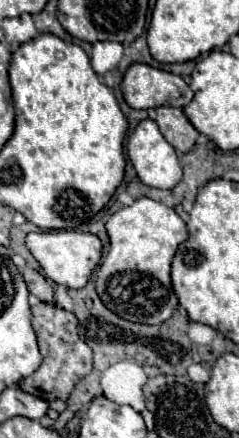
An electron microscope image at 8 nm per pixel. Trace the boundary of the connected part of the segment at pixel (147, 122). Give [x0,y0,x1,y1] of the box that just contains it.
[126,119,182,189]

